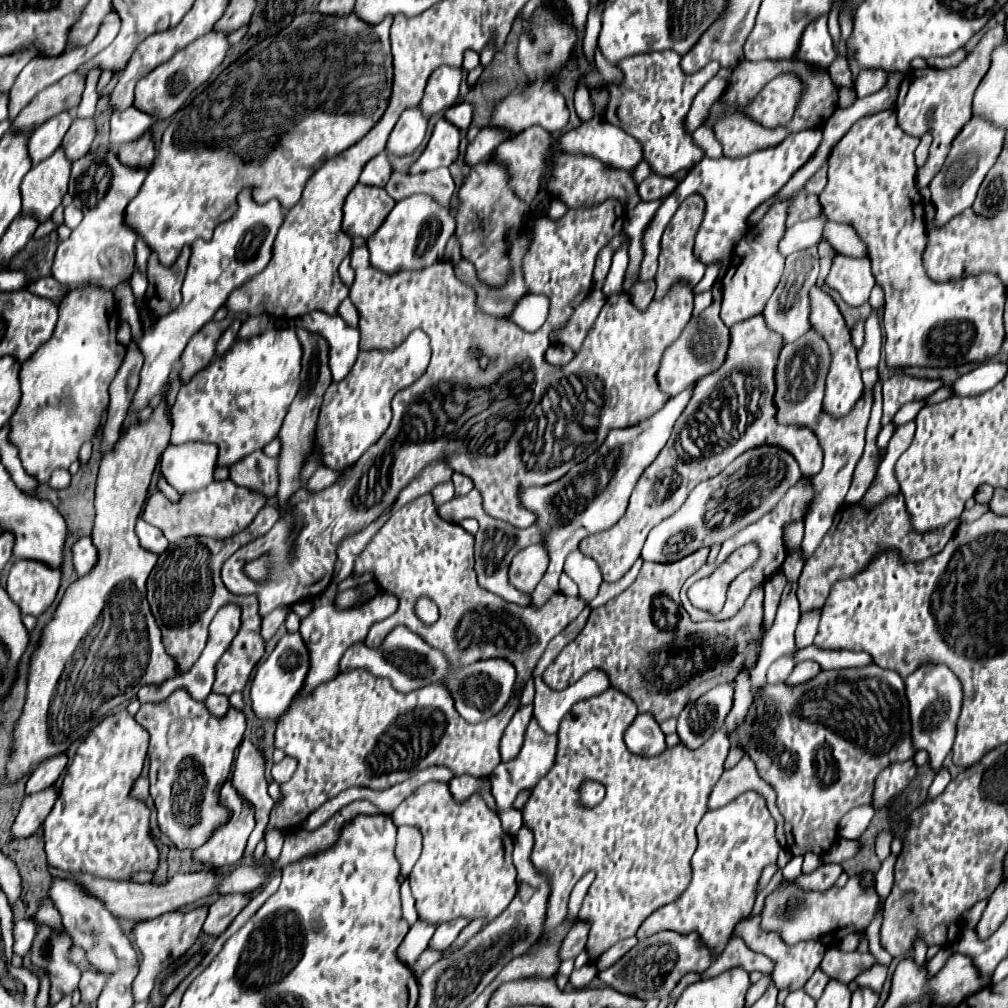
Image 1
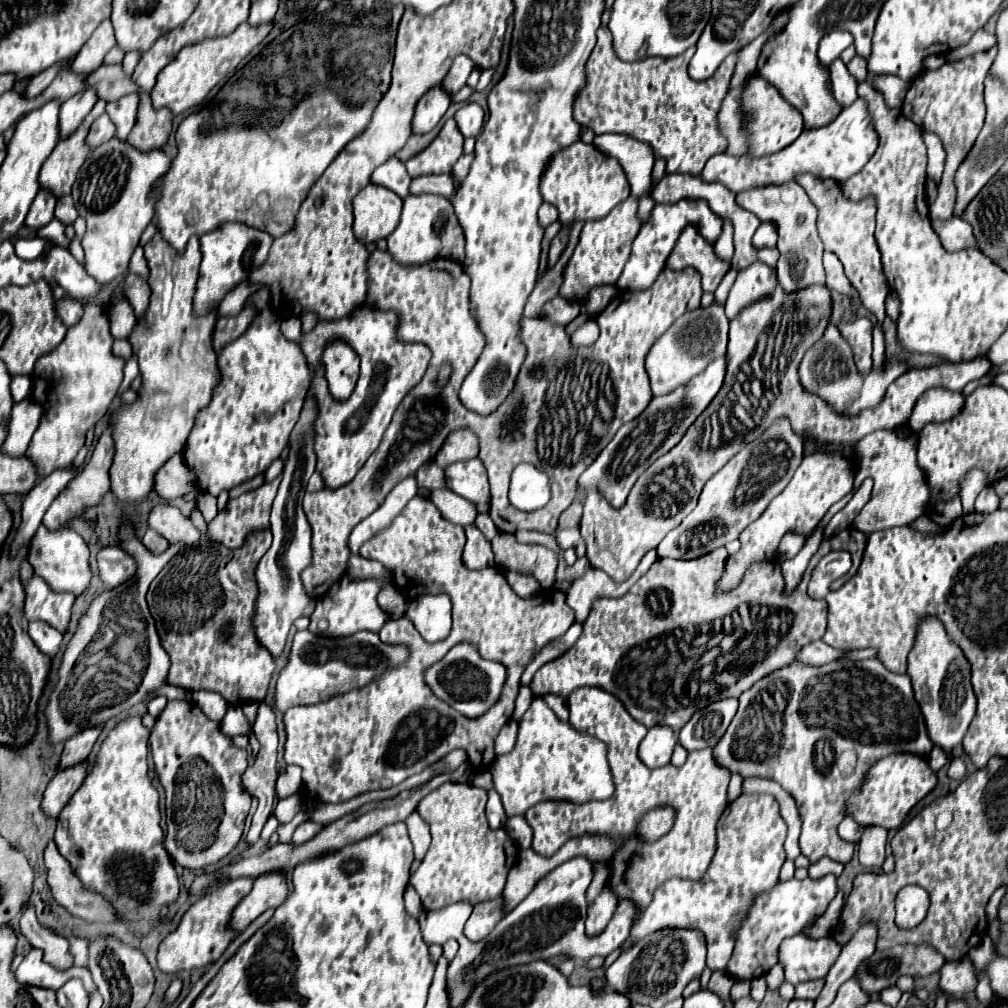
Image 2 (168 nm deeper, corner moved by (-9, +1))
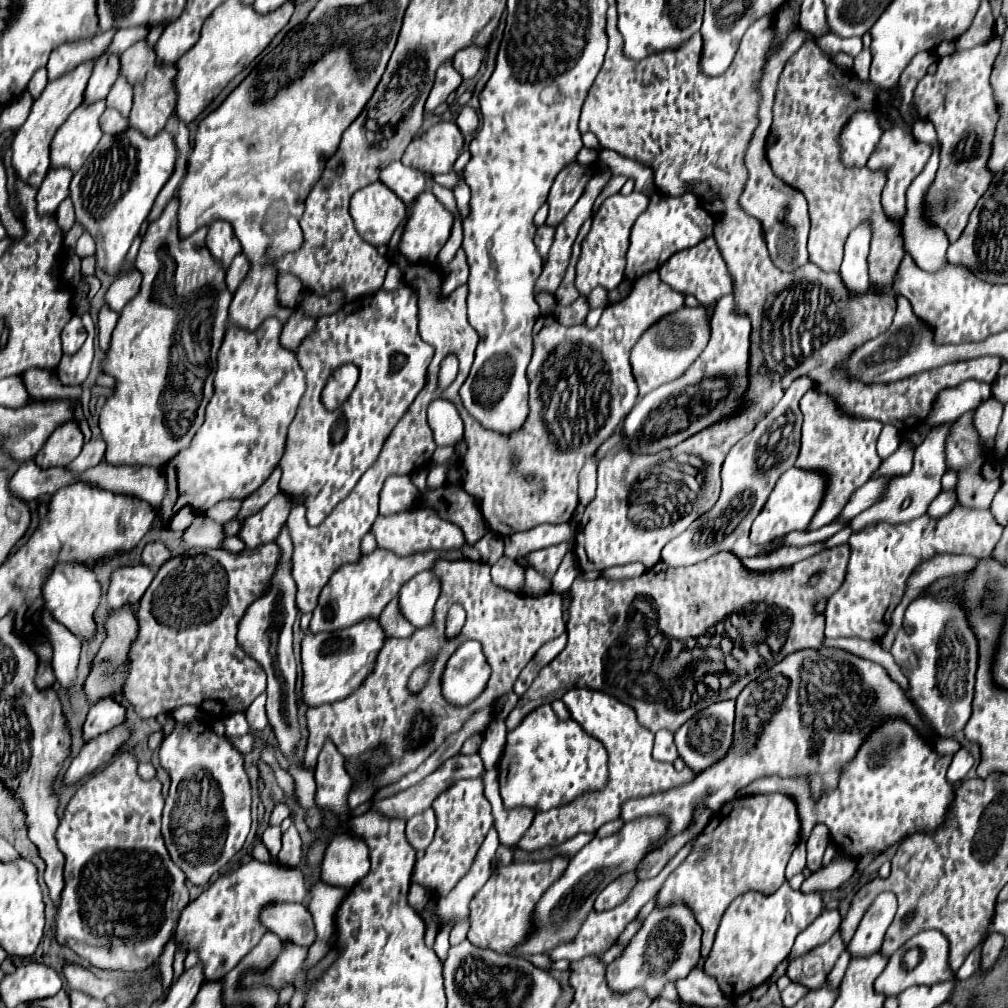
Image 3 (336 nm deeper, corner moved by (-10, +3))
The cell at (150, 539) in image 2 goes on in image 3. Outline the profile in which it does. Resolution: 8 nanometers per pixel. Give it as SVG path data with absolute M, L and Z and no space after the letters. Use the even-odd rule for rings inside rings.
M153 542L153 544L147 544L147 546L145 546L145 550L143 550L143 554L141 554L141 562L143 562L145 566L149 566L149 568L159 568L159 566L163 566L171 556L173 556L173 550L171 550L171 548L167 548L167 546L161 544L161 542Z

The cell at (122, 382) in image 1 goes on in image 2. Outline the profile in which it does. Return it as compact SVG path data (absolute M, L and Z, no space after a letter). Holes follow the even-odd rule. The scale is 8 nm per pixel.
M106 430L102 436L100 436L100 440L98 440L98 444L96 444L96 448L94 448L94 452L92 452L92 458L88 460L88 464L84 466L84 470L82 470L82 474L80 476L76 476L58 496L56 496L56 500L50 504L50 508L46 510L46 514L44 514L44 526L46 528L50 528L50 530L56 530L56 528L60 528L60 526L64 526L64 524L68 524L70 522L70 518L72 516L76 516L76 514L82 514L86 508L92 508L92 506L96 506L100 500L102 500L102 496L110 490L110 480L108 480L108 468L110 468L110 464L112 464L112 456L114 456L114 438L112 438L112 430Z

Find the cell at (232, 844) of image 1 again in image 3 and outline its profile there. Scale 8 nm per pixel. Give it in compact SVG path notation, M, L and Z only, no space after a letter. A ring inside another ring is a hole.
M265 694L257 696L255 702L249 706L247 714L247 722L251 726L251 730L263 730L267 726L267 714L265 714Z

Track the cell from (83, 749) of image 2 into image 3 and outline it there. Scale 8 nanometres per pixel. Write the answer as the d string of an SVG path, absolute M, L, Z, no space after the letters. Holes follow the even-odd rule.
M103 698L95 702L87 714L83 726L83 738L85 740L97 738L99 734L123 724L123 720L125 720L125 708L113 698Z

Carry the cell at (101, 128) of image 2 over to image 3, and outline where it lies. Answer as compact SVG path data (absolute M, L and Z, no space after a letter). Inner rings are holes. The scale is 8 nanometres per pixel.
M107 108L101 116L101 130L105 134L119 134L123 132L125 128L129 126L129 120L125 116L121 116L119 110L113 110L113 108Z

